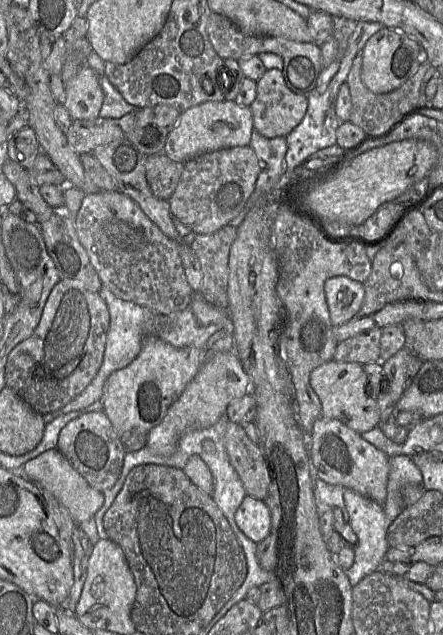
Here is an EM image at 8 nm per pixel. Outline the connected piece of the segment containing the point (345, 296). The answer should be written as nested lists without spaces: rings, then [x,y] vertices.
[[[346,276],[328,278],[325,281],[324,291],[334,327],[352,319],[360,311],[365,298],[364,283]]]

